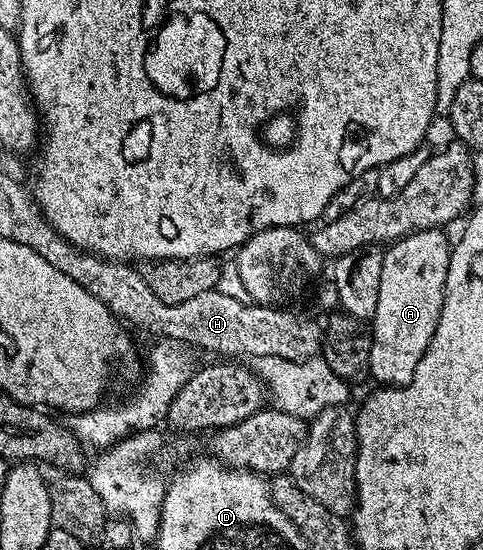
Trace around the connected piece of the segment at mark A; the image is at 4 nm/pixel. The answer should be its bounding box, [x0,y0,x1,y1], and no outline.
[370,228,451,387]

